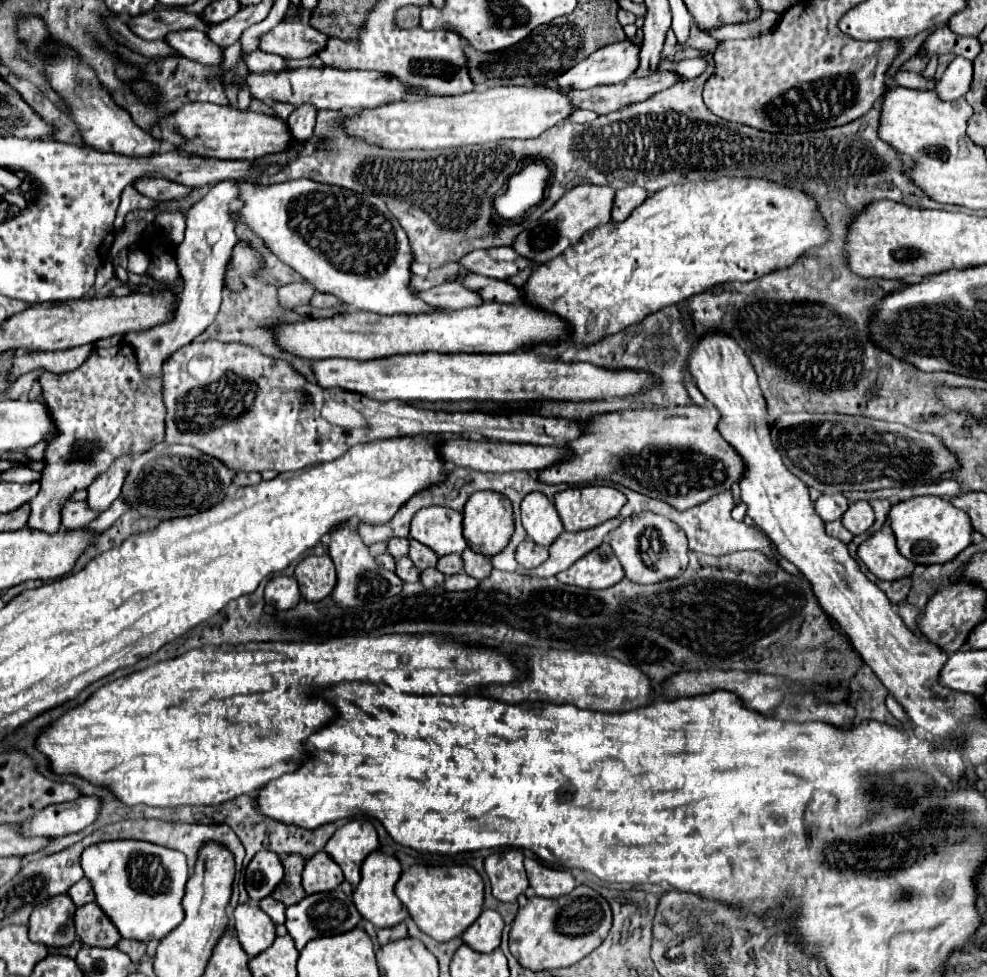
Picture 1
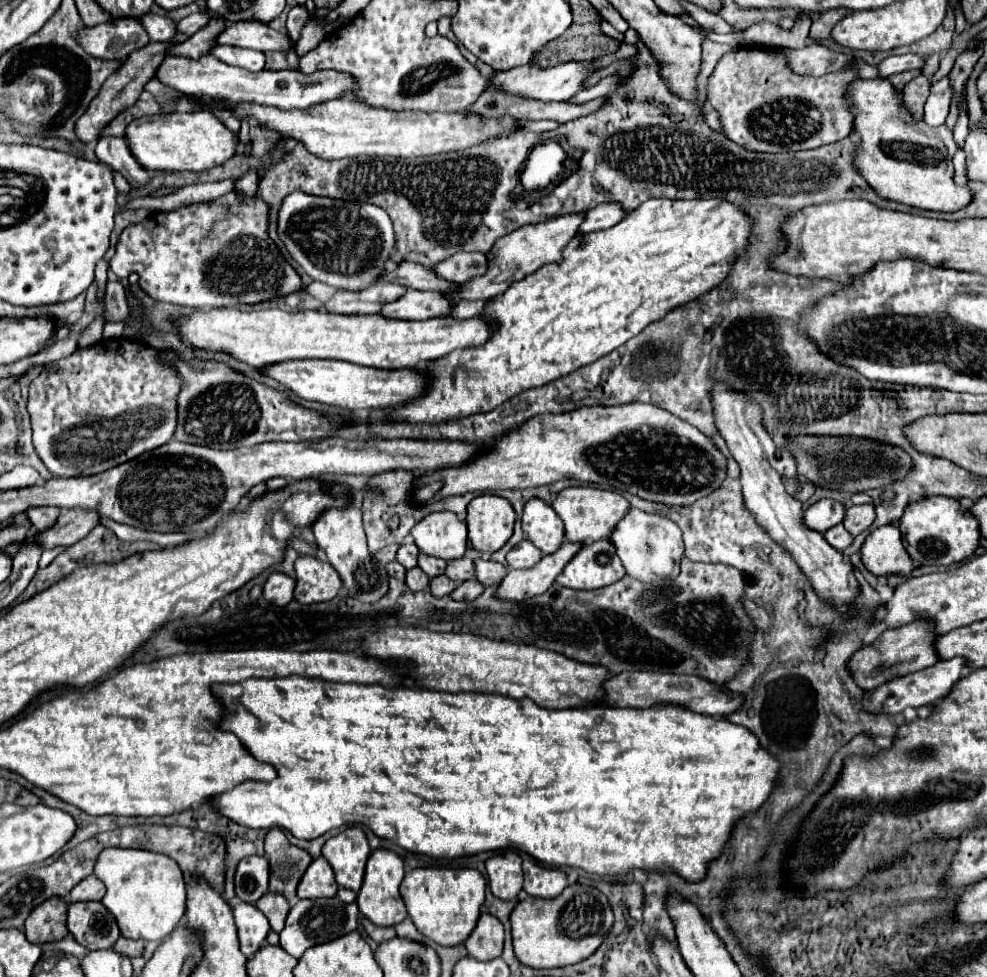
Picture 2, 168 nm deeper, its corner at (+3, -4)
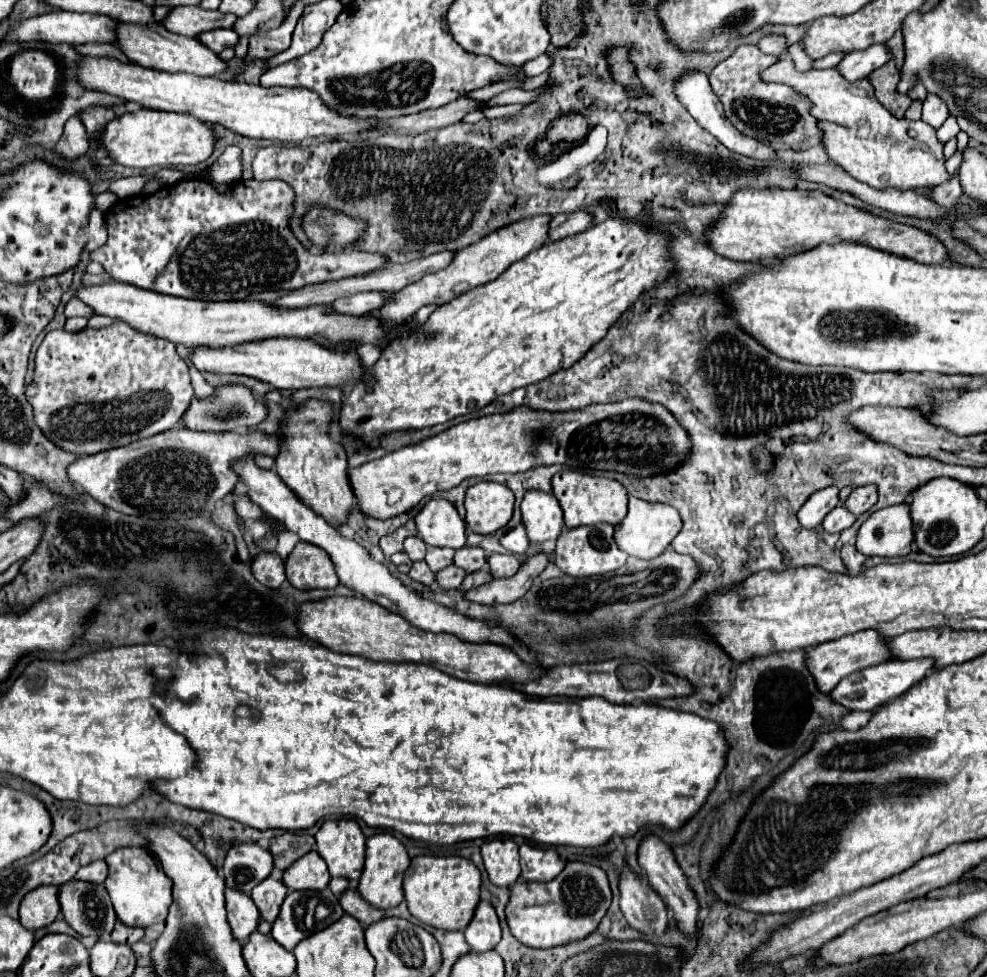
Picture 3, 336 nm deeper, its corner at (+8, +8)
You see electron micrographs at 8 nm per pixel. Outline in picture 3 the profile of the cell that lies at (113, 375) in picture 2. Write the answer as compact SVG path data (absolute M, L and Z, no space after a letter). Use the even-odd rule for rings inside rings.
M124 322L100 330L84 328L74 334L66 330L48 332L36 352L34 380L26 386L26 400L34 408L34 424L58 448L78 456L128 446L174 428L192 396L188 366L176 354L176 346L170 340L138 332Z

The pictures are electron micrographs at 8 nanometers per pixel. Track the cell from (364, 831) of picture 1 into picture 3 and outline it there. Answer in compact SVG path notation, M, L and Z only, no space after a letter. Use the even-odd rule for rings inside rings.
M326 820L322 828L316 834L316 846L318 854L328 864L328 870L332 876L342 876L348 880L358 880L360 872L364 868L364 834L356 820Z

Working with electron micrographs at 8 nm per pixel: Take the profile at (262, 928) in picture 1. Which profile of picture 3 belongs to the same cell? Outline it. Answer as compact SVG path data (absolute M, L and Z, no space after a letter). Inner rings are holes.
M226 890L226 910L228 910L228 920L232 926L234 938L244 944L248 936L256 930L260 914L256 904L252 904L252 898L244 892L236 890Z

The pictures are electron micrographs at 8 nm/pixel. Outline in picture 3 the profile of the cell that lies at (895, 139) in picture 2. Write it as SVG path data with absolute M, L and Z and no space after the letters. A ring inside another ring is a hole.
M790 58L778 60L774 66L764 70L762 76L764 80L790 84L798 92L804 92L804 96L814 104L812 116L834 122L818 122L824 132L824 146L828 156L852 178L876 190L924 190L950 180L950 174L944 168L944 144L936 138L936 128L924 120L912 122L892 116L876 100L868 78L848 82L836 68L800 72ZM836 124L844 124L846 128Z

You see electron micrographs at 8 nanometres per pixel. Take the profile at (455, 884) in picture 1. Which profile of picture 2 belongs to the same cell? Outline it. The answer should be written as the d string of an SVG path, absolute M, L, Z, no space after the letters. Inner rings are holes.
M415 868L411 870L403 882L401 882L401 896L407 906L407 912L411 920L415 922L417 930L431 938L433 942L441 946L457 946L467 940L467 936L473 932L477 920L479 920L479 908L485 902L485 880L483 876L473 868Z

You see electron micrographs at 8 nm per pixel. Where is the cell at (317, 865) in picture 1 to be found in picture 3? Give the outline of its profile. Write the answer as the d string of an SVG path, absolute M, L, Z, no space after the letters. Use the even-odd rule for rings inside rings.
M312 850L296 860L296 864L284 872L282 880L290 890L322 890L330 882L330 872L322 856Z

